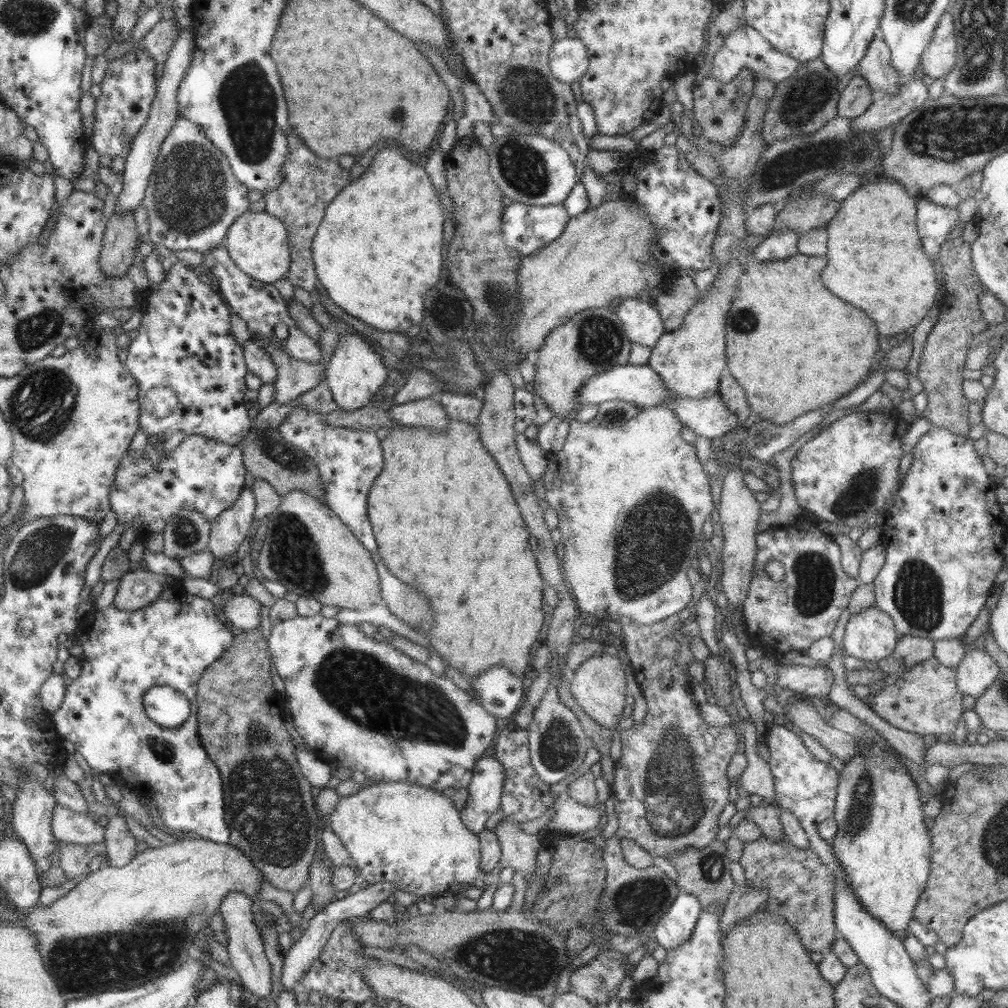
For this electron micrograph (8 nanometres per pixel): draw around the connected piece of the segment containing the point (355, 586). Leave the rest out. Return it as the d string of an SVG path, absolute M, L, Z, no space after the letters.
M300 490L282 496L277 510L269 517L267 533L258 556L258 570L265 579L282 584L299 597L312 598L323 606L336 606L357 611L380 600L380 577L368 549L348 530L325 502Z

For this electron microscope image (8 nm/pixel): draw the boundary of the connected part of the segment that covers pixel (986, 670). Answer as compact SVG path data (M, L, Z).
M980 644L968 651L955 671L957 687L964 695L978 698L1000 676L1001 670Z

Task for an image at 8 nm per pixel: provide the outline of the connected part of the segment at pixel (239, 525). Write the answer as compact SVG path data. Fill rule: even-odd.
M244 488L230 508L223 510L210 524L209 551L215 560L227 560L236 553L250 532L255 518L256 499L251 488Z

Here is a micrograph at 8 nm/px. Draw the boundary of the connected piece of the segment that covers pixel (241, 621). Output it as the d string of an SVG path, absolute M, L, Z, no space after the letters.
M229 594L224 602L224 617L228 626L235 626L242 631L260 628L261 604L249 595Z

